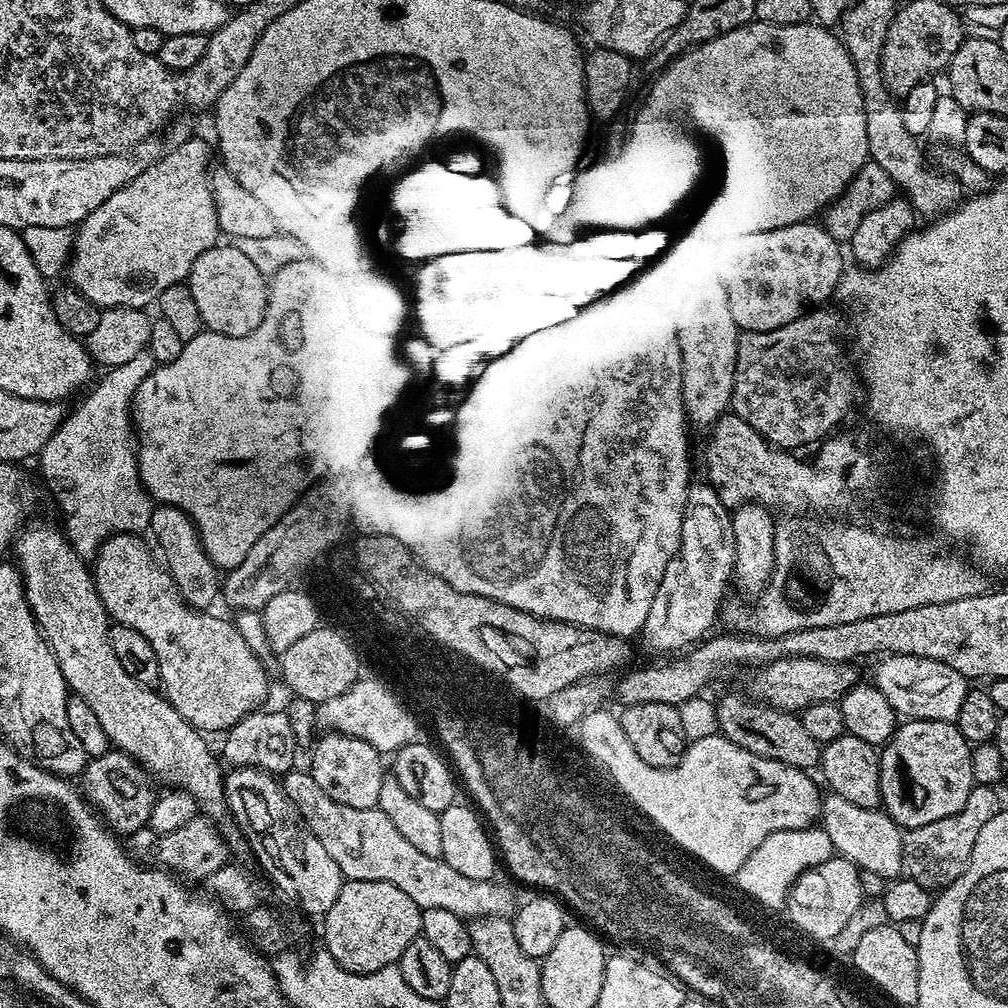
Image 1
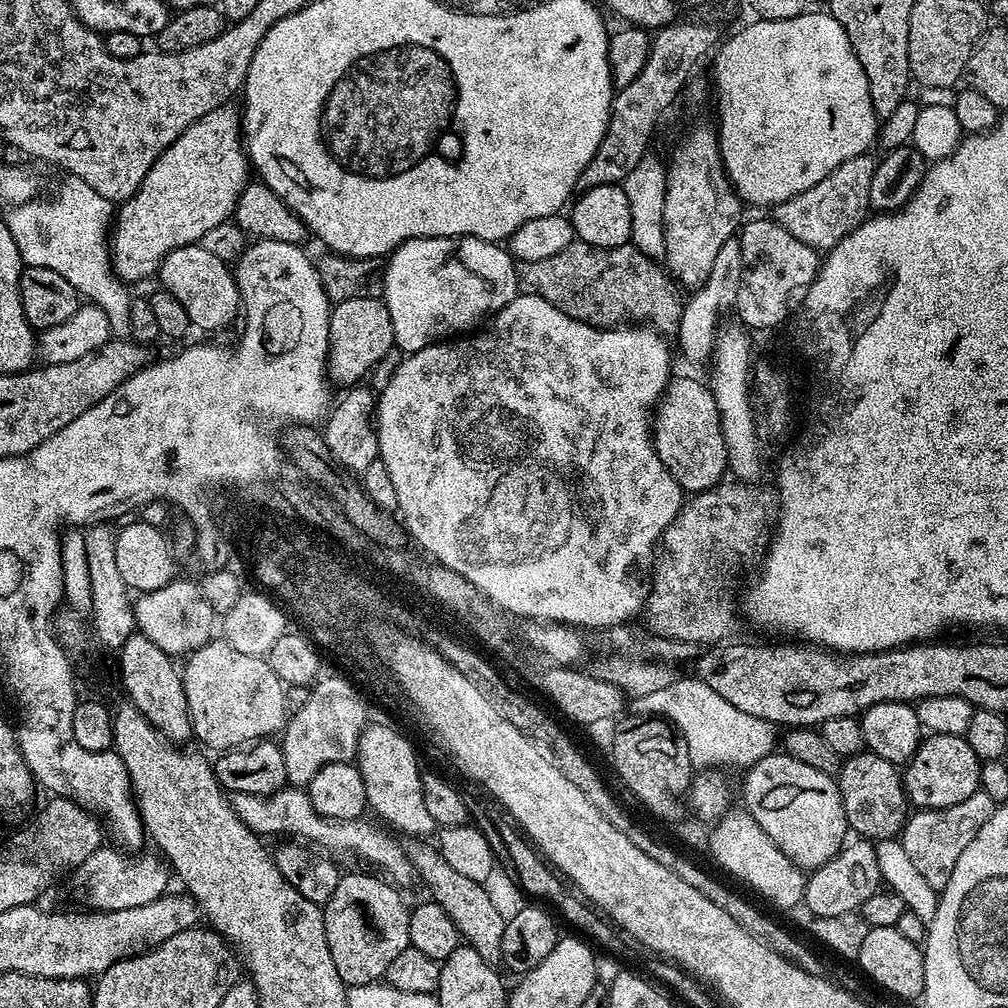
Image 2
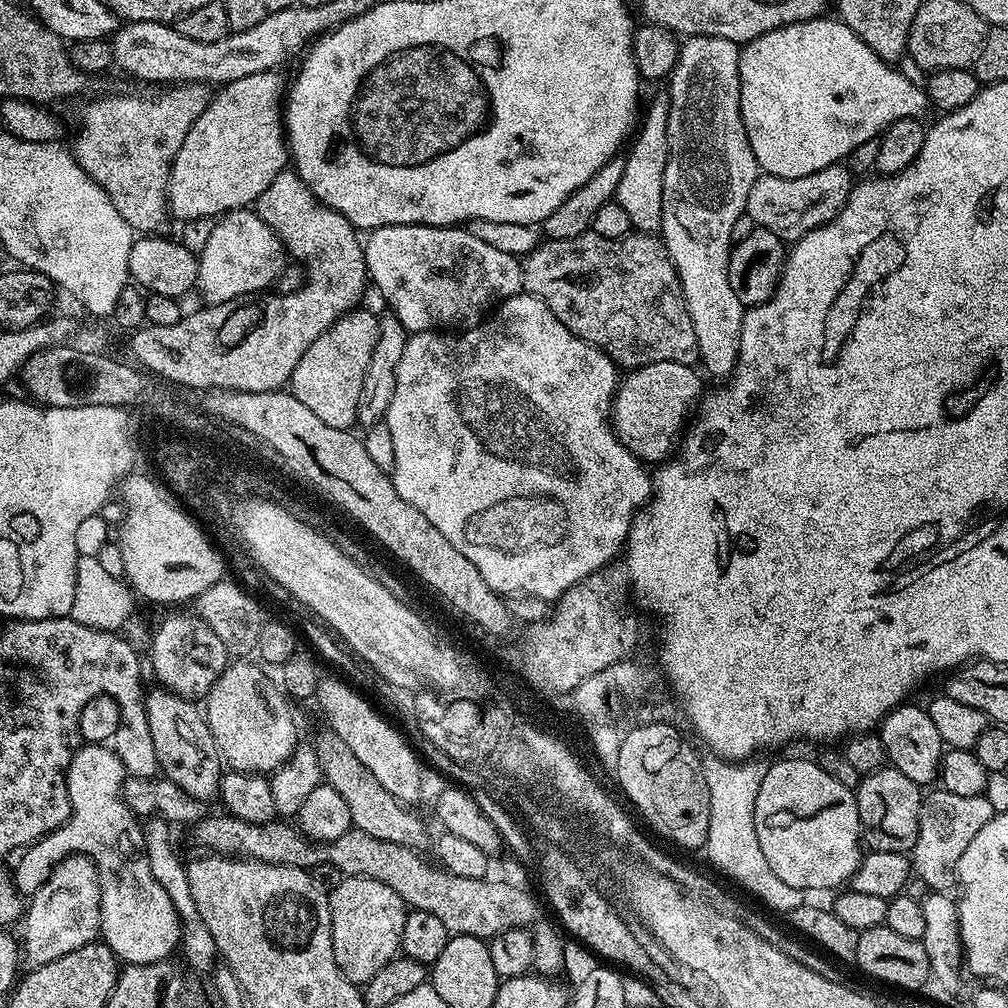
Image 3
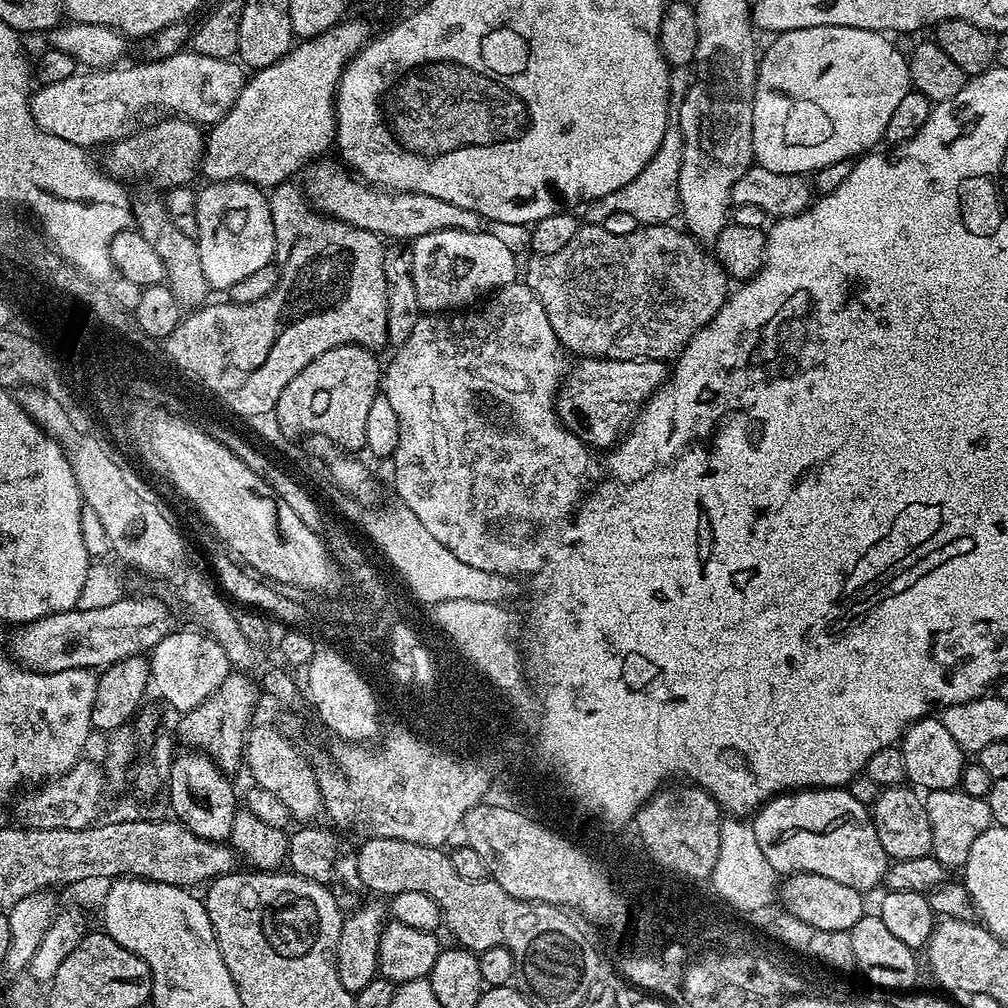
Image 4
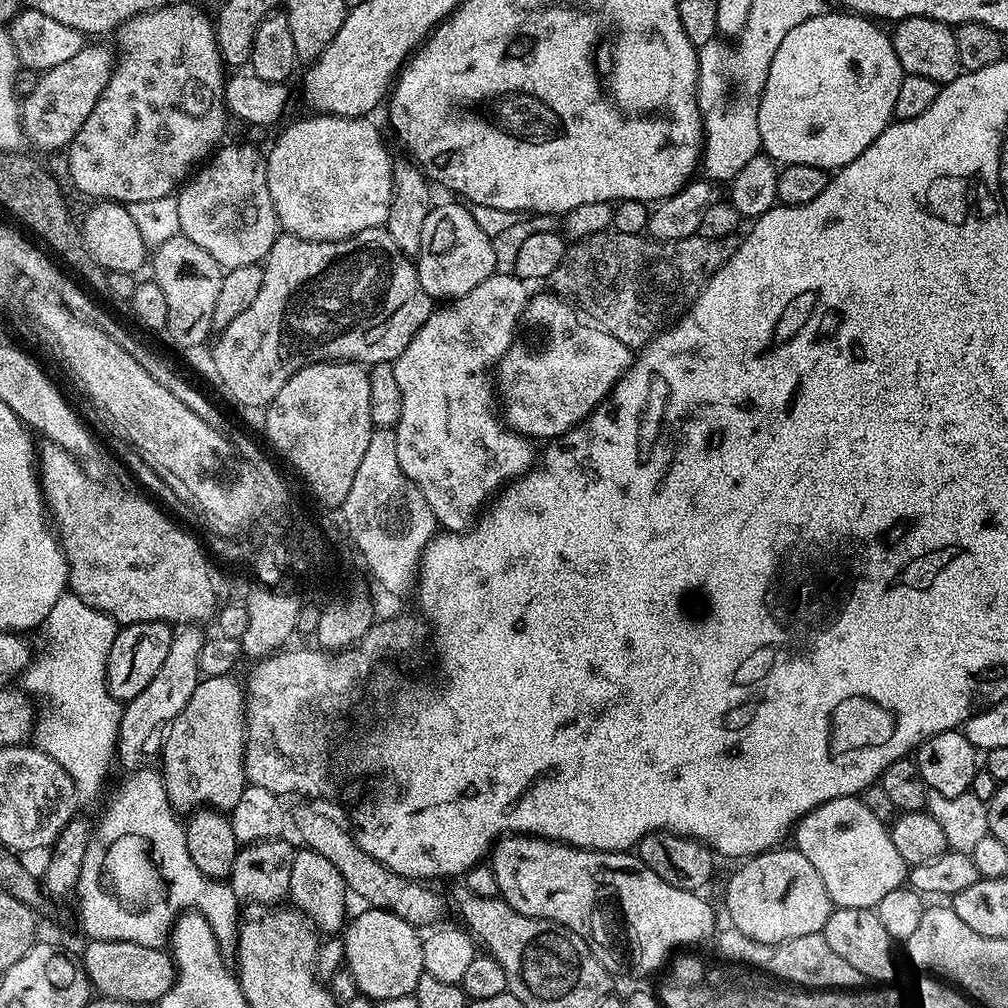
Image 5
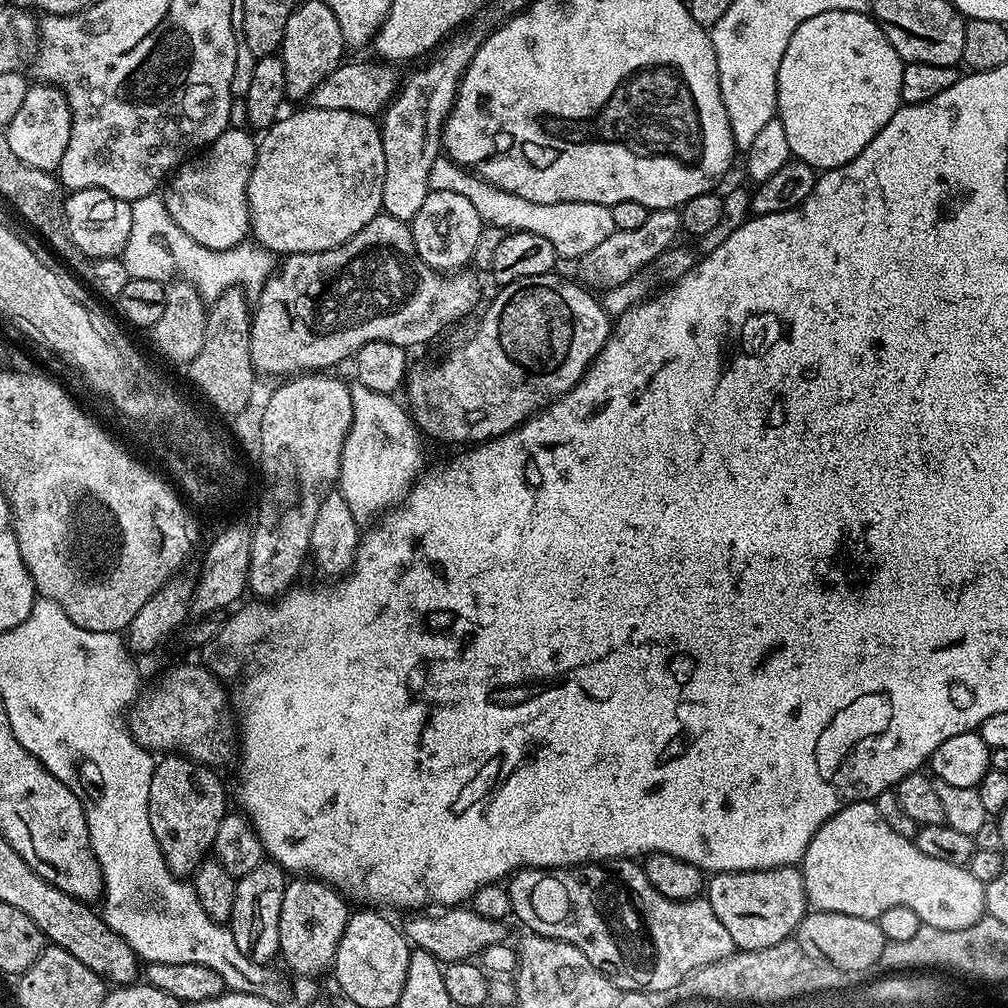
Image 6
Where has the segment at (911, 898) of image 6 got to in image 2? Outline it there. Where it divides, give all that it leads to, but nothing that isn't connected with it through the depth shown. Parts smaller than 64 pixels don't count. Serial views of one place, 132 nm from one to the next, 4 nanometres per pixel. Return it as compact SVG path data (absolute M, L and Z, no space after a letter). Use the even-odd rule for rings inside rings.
M787 754L762 758L744 776L743 807L799 868L822 866L840 851L850 829L839 783Z

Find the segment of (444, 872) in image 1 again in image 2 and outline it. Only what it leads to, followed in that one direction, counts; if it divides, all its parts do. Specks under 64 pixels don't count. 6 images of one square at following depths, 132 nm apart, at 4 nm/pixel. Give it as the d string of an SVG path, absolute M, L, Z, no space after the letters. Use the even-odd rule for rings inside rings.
M285 786L269 796L233 792L230 799L232 809L238 814L238 818L242 818L246 826L261 837L269 838L268 836L274 835L275 832L285 832L288 835L285 837L299 838L325 853L345 852L348 856L357 856L358 859L381 868L376 870L383 873L396 886L405 886L404 884L410 883L412 876L414 877L412 860L408 857L405 845L403 843L400 845L391 836L393 833L387 827L379 823L371 824L368 818L358 820L326 818L316 809L303 787Z

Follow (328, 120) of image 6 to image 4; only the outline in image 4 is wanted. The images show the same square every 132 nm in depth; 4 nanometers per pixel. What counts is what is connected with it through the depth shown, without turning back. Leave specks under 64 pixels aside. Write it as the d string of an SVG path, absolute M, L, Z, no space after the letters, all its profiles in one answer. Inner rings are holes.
M328 158L317 159L307 169L308 177L302 180L302 187L312 207L325 216L370 230L381 238L389 236L392 242L411 242L422 234L434 234L438 230L478 232L485 227L484 217L474 210L462 210L462 206L454 206L454 202L442 198L430 198L430 194L394 192L375 187L353 174L343 163L324 159Z

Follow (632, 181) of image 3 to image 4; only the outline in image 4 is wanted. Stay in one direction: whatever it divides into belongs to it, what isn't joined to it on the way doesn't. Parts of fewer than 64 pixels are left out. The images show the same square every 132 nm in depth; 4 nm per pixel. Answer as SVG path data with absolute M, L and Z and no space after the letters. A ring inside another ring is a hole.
M669 123L668 130L662 140L662 146L656 151L654 158L634 178L634 182L626 182L622 190L614 190L614 194L606 194L602 198L581 200L575 205L574 215L584 224L604 224L610 214L630 214L635 218L637 225L667 224L677 219L680 212L680 190L678 180L682 166L682 150L684 139L680 133L679 123Z

